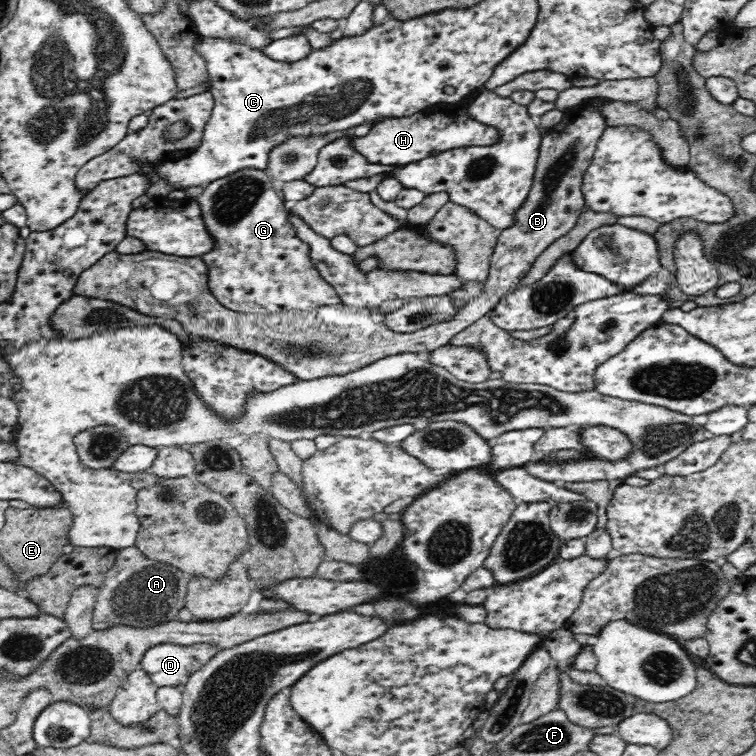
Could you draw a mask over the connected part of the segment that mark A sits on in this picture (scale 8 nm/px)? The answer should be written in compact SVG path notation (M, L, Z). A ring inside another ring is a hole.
M136 546L120 549L116 552L116 562L105 572L102 587L96 592L93 630L106 630L114 625L152 628L176 620L179 610L185 606L190 580L191 574L146 558Z

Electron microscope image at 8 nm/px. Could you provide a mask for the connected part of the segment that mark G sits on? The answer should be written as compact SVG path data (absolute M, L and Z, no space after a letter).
M242 168L205 186L197 200L201 217L213 238L211 252L201 256L208 265L208 289L228 310L244 314L276 314L276 312L304 312L320 306L342 304L332 286L316 271L309 257L309 246L296 236L289 222L287 202L277 183L264 170Z

